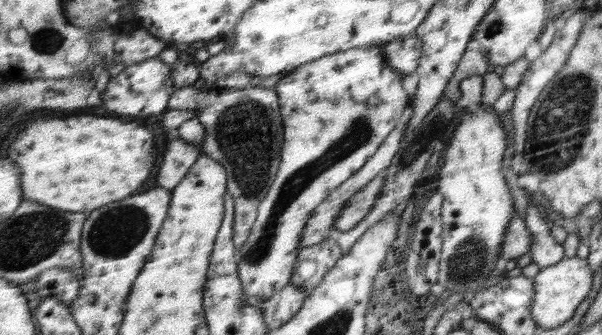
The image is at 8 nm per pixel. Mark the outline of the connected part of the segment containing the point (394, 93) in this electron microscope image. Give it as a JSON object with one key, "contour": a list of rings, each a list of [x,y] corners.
{"contour":[[[377,42],[363,48],[350,49],[351,52],[341,51],[337,56],[324,56],[297,67],[272,88],[279,97],[284,124],[284,147],[280,154],[279,170],[269,187],[267,198],[259,206],[260,214],[256,223],[247,240],[236,247],[234,252],[242,292],[247,298],[257,296],[263,303],[290,284],[298,260],[297,254],[302,251],[300,238],[313,210],[372,159],[381,142],[406,117],[407,94],[401,86],[403,78],[397,78],[398,70],[388,66],[384,58],[386,44],[387,42]]]}

